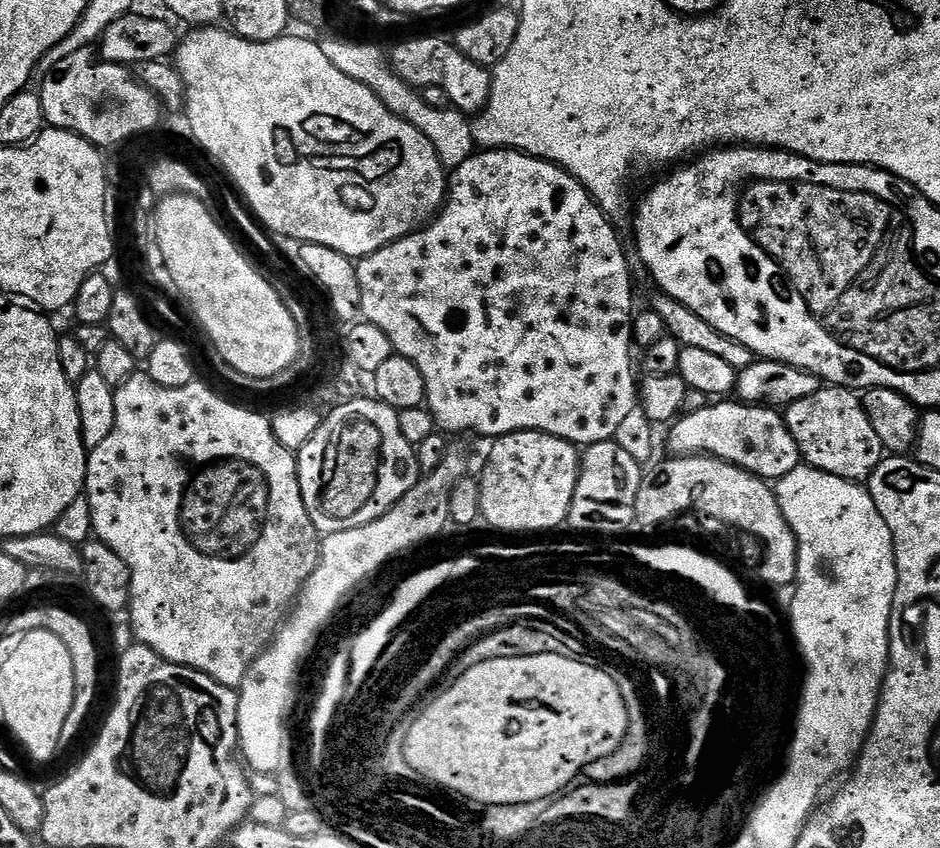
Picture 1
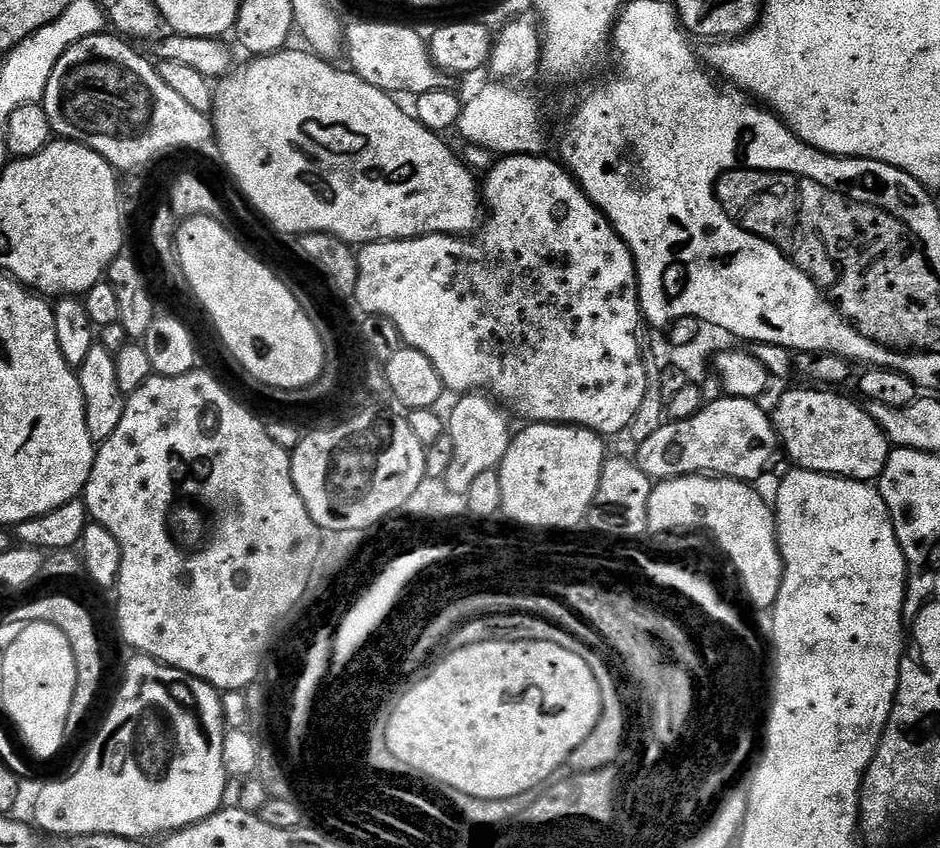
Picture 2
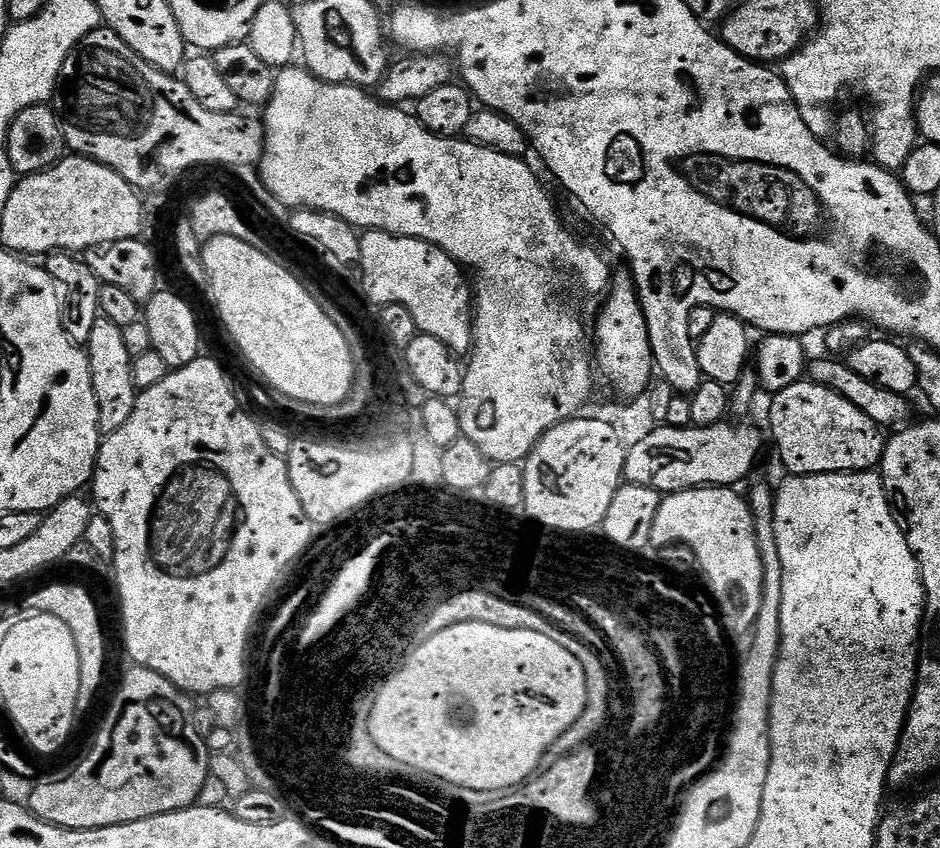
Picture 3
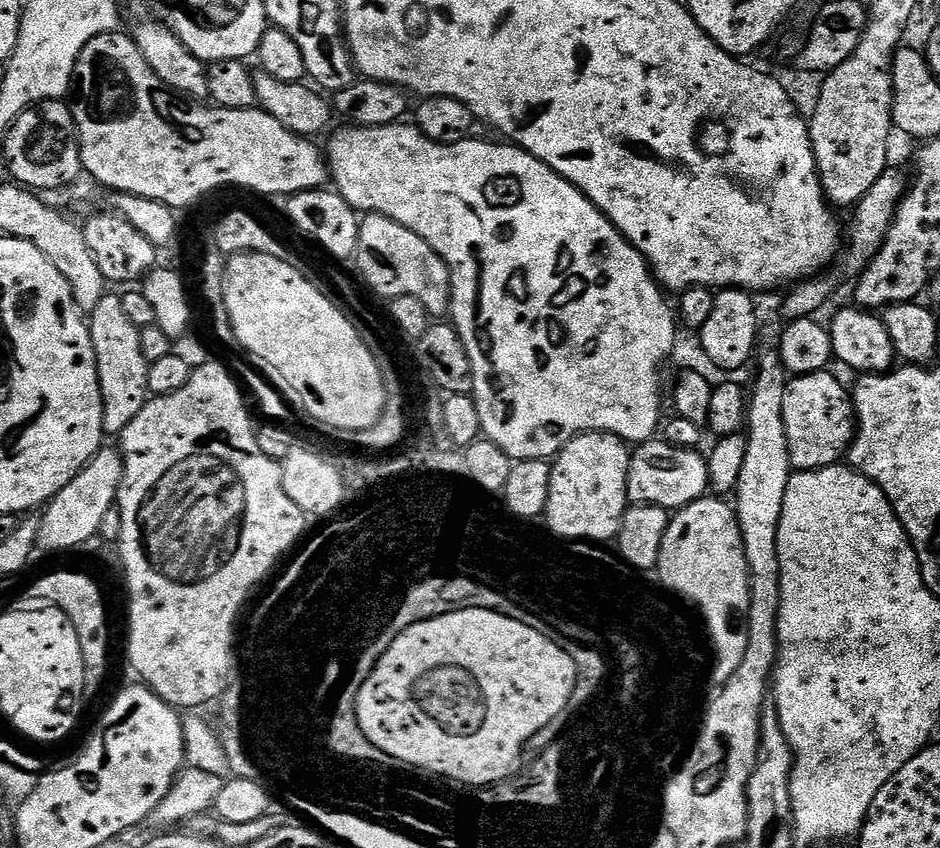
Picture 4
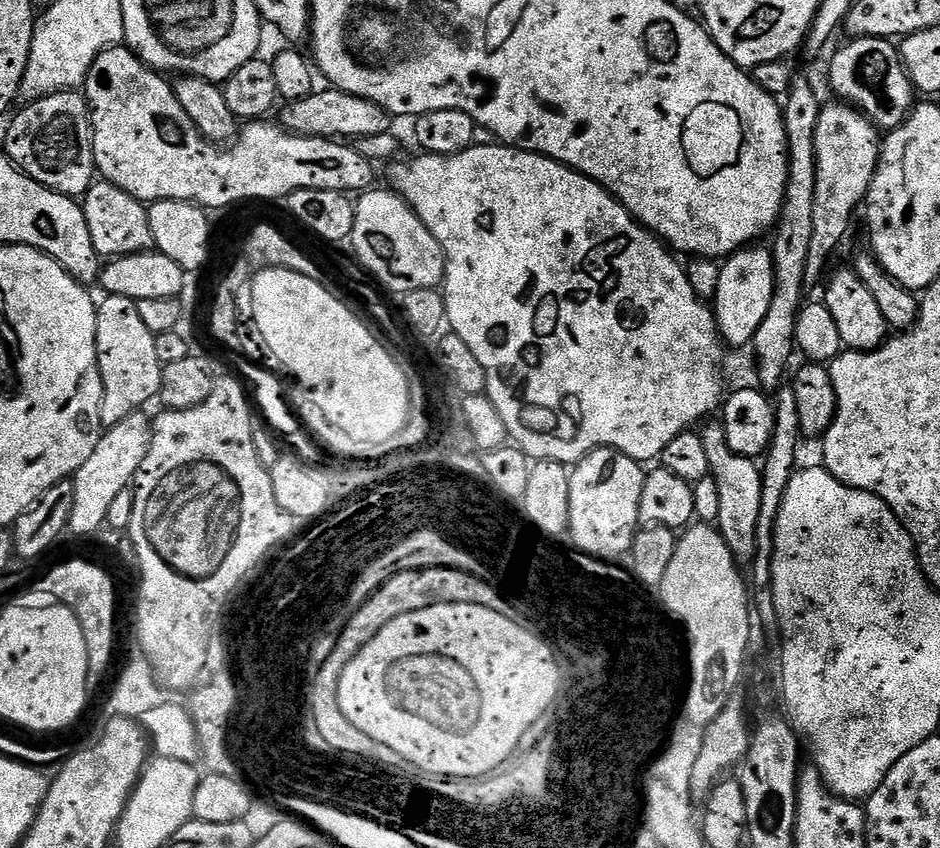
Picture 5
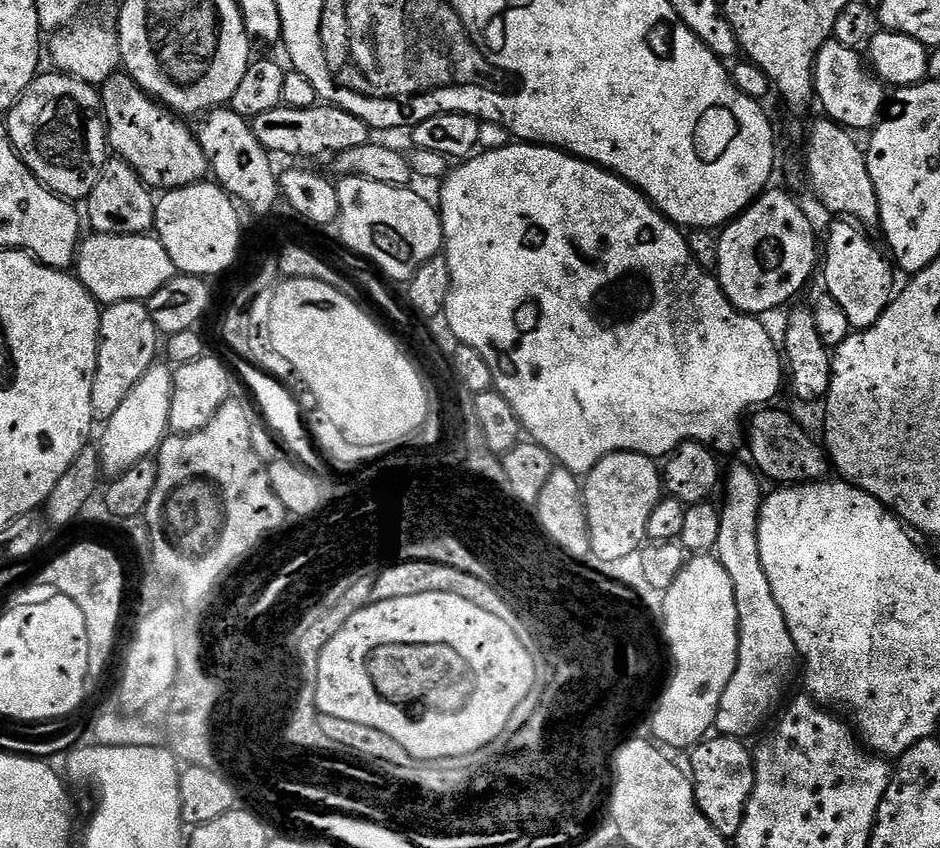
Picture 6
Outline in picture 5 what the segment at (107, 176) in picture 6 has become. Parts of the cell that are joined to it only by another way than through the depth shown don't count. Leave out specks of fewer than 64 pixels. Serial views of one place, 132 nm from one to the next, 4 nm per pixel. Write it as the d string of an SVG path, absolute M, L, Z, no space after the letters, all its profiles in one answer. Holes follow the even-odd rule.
M107 182L93 183L82 197L86 214L86 226L90 226L90 242L102 258L133 256L139 252L151 252L154 248L154 234L150 230L150 218L145 201L135 200L126 190Z

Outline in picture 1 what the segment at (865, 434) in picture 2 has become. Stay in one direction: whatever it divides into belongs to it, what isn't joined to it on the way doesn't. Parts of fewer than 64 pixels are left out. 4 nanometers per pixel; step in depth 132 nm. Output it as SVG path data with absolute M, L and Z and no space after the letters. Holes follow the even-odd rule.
M821 386L818 394L810 394L810 398L802 398L798 402L787 405L783 418L788 424L794 442L798 442L798 450L803 463L819 472L834 474L843 480L866 482L874 474L880 461L885 459L886 450L878 438L874 426L870 426L870 418L864 409L863 399L853 389Z

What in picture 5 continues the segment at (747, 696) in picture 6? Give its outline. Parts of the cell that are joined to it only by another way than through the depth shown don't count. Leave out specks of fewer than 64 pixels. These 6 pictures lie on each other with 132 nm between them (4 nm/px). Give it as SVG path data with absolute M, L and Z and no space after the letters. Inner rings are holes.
M712 418L705 421L700 428L702 446L705 447L706 458L709 459L709 475L718 488L718 498L721 500L721 509L716 523L723 540L733 556L740 562L751 561L756 552L756 526L762 492L762 474L755 459L748 456L734 454L726 442L725 426L723 421Z

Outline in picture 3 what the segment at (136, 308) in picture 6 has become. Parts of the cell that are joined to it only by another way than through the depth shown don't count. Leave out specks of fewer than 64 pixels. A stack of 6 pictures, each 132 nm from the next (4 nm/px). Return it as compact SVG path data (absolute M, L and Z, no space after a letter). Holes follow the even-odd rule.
M103 318L94 322L94 331L90 333L86 351L92 371L94 398L98 402L100 431L104 436L109 436L122 426L126 426L126 422L130 422L130 414L134 414L138 395L134 374L132 373L134 358L130 354L130 350L126 350L124 329L114 326L114 322Z

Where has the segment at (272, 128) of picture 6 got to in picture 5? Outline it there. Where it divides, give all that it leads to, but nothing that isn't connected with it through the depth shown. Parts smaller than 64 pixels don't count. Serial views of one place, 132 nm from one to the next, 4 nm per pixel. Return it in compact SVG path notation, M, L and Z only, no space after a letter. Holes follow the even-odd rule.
M335 90L328 92L313 91L312 95L285 103L279 109L279 123L287 131L297 136L322 136L325 140L347 138L349 141L358 138L370 138L374 134L386 134L393 131L394 120L386 109L370 102L366 98L358 98L354 94L346 94Z

